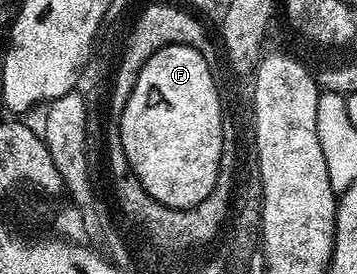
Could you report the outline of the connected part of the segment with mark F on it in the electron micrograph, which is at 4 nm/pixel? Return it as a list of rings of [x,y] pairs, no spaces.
[[[167,45],[159,49],[143,65],[138,81],[127,99],[121,115],[123,153],[137,180],[165,207],[187,209],[199,205],[215,189],[220,171],[221,146],[223,145],[223,114],[219,85],[213,80],[213,71],[205,60],[205,51],[187,45]]]

